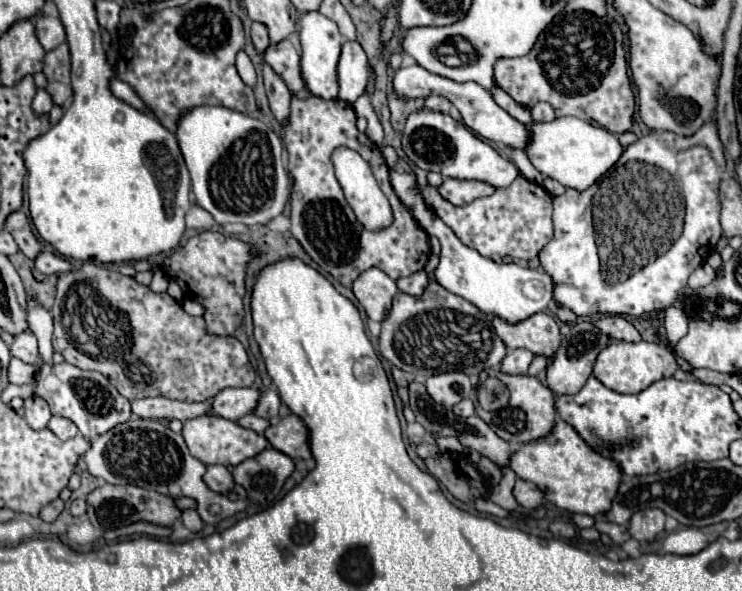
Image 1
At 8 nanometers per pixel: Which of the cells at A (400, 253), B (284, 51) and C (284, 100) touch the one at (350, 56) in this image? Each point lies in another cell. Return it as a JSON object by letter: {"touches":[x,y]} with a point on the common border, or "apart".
{"A":{"touches":[345,101]},"B":"apart","C":"apart"}

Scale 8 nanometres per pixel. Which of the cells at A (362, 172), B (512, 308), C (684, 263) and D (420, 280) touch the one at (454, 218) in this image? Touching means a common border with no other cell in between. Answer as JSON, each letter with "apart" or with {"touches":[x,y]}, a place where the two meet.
{"A":"apart","B":{"touches":[453,231]},"C":{"touches":[553,228]},"D":"apart"}

